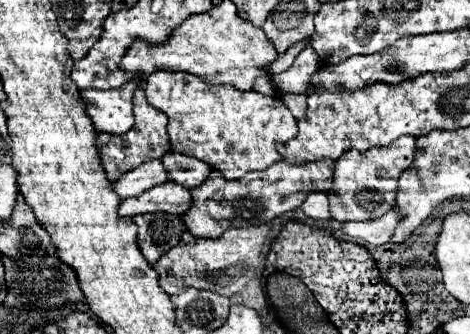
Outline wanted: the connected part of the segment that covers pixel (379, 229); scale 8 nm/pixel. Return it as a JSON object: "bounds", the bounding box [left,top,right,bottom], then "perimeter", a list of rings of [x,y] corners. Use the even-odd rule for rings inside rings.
{"bounds":[341,207,399,245],"perimeter":[[[395,207],[391,209],[391,213],[385,213],[381,219],[363,221],[363,223],[343,223],[341,231],[343,235],[357,239],[365,245],[383,245],[389,243],[397,223],[399,223],[399,211]]]}

